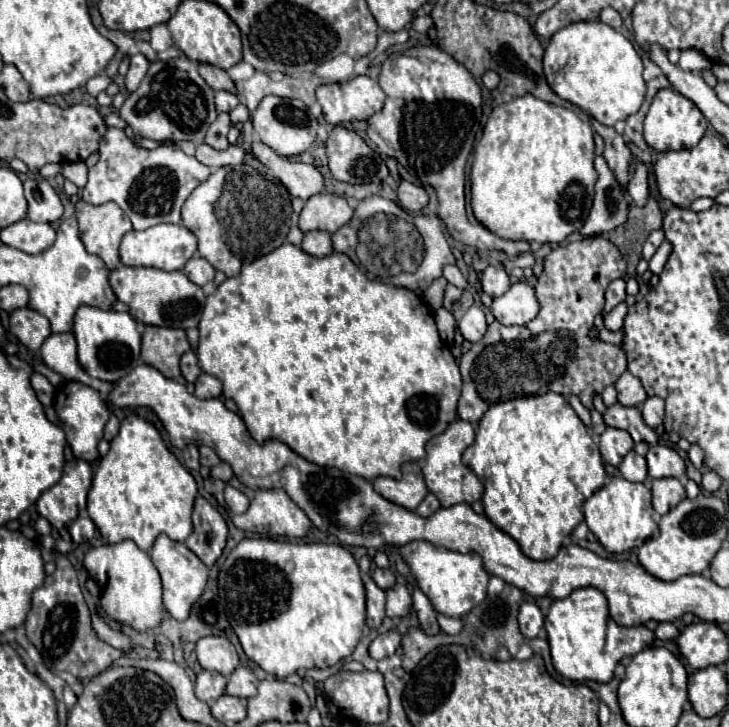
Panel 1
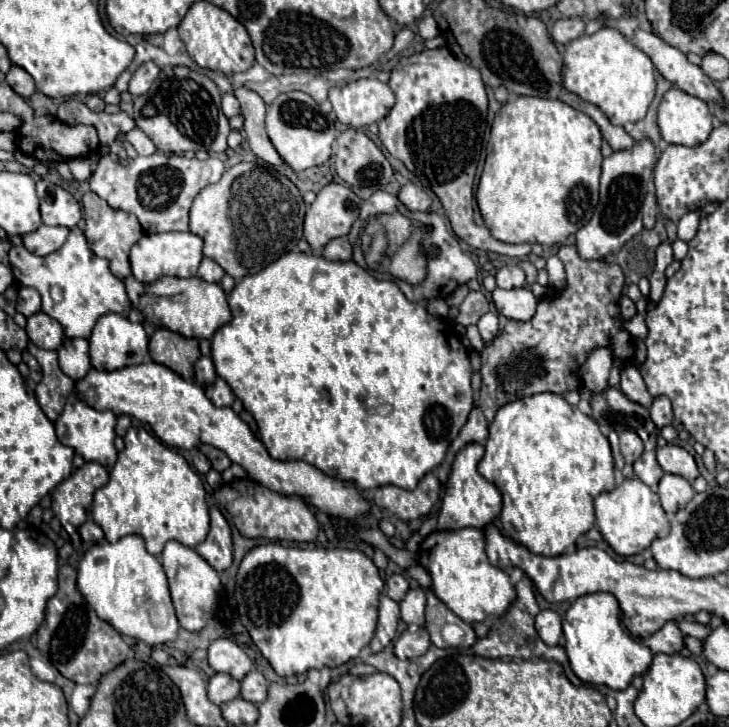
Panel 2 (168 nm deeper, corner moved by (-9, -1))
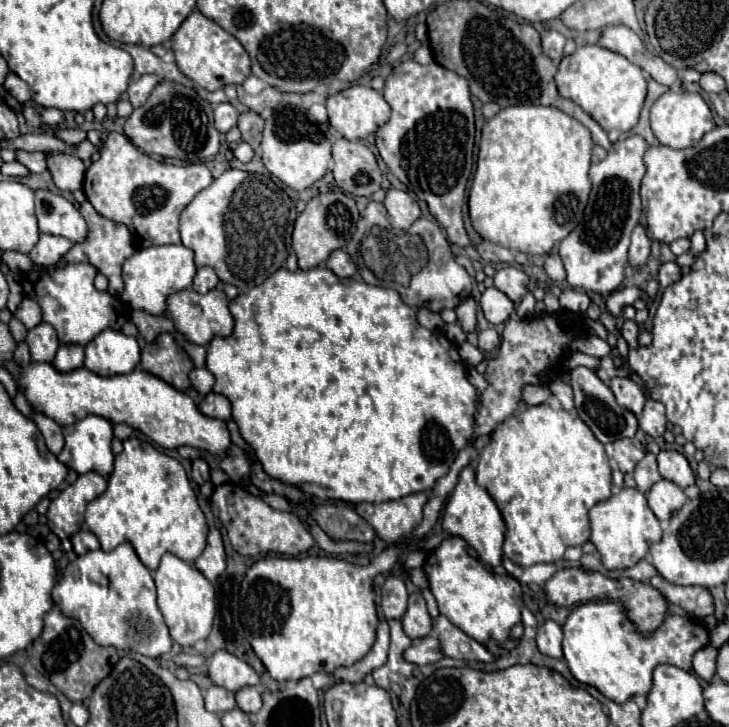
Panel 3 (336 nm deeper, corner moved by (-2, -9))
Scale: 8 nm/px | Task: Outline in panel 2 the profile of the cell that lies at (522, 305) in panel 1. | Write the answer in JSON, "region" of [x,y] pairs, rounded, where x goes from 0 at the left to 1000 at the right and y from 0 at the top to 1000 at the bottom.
{"region":[[[723,393],[709,396],[709,399],[679,396],[676,410],[679,410],[682,426],[693,437],[712,440],[712,443],[726,443],[726,437],[731,437],[739,418],[739,413],[731,407],[731,402]]]}

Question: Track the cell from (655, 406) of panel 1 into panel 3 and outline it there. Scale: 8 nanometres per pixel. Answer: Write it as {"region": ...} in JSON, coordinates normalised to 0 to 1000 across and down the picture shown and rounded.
{"region":[[[889,550],[883,558],[883,567],[878,572],[878,589],[892,597],[894,602],[908,600],[914,591],[914,569],[911,569],[911,556],[900,550]]]}

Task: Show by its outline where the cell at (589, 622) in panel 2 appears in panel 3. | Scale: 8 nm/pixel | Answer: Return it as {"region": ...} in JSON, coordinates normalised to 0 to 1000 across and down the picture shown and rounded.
{"region":[[[848,828],[796,831],[782,842],[771,867],[774,867],[774,883],[771,883],[774,905],[779,911],[785,930],[798,941],[809,941],[820,946],[834,963],[848,966],[848,968],[861,966],[872,955],[886,957],[894,946],[894,924],[905,913],[922,913],[936,922],[949,922],[949,902],[974,883],[974,867],[963,853],[949,850],[949,847],[927,847],[927,845],[916,845],[911,856],[892,875],[883,875],[881,869],[875,869],[867,853],[861,853],[859,836]]]}

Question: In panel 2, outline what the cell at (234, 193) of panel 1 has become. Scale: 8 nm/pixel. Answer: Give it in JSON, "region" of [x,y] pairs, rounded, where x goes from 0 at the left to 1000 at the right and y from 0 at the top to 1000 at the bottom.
{"region":[[[344,223],[322,226],[298,253],[289,253],[270,267],[259,292],[259,316],[278,327],[278,349],[284,355],[292,355],[314,380],[331,385],[333,380],[361,371],[388,349],[407,341],[407,333],[416,327],[416,297],[418,281],[407,256],[372,228],[355,228]]]}

